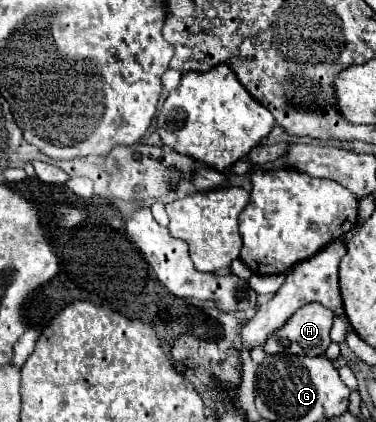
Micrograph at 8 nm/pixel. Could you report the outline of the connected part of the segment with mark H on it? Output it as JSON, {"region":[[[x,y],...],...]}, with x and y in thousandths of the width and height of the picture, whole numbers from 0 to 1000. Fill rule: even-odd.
{"region":[[[814,720],[798,730],[761,773],[729,787],[702,829],[713,839],[761,834],[761,839],[809,839],[809,844],[862,844],[878,820],[878,777],[888,763],[883,735],[856,720]]]}

